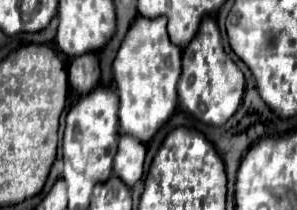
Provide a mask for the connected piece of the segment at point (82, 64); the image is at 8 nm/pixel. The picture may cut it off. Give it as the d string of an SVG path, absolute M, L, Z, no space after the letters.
M87 52L71 60L69 84L77 94L91 92L99 84L99 58L95 52Z

